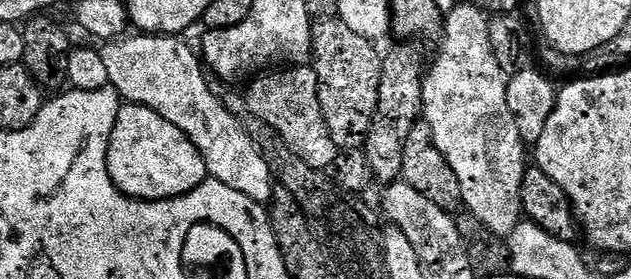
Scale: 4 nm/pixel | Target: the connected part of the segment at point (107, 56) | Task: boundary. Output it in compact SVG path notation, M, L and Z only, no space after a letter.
M134 35L123 36L116 41L107 41L101 46L100 52L104 59L104 68L108 71L108 79L112 88L118 92L119 98L125 99L131 105L143 105L156 115L168 119L175 125L192 144L200 151L206 164L207 174L213 180L224 183L259 203L269 202L274 196L275 182L270 175L268 163L264 163L264 155L260 155L253 136L222 106L222 101L210 90L206 82L203 62L199 54L194 53L182 42L178 35Z

